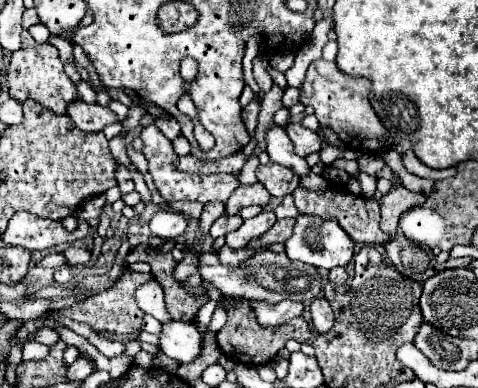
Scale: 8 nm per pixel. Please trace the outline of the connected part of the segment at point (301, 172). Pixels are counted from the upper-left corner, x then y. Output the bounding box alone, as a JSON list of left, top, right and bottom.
[266,126,312,178]

